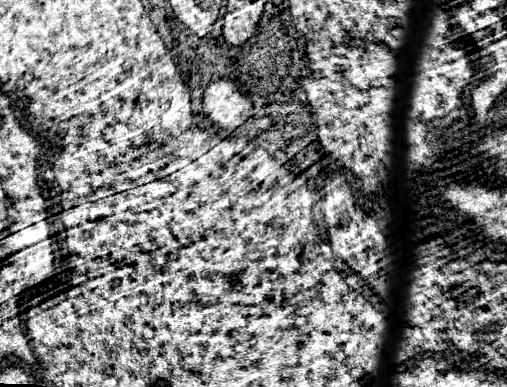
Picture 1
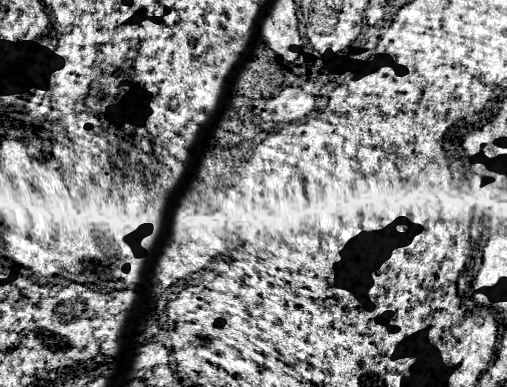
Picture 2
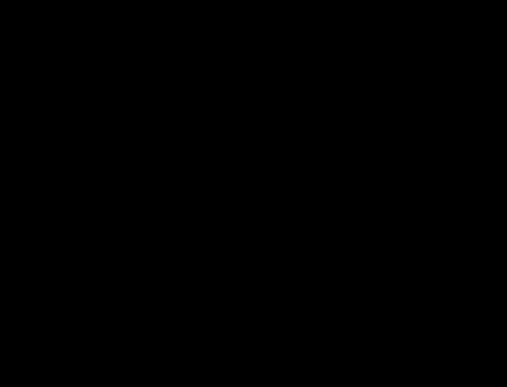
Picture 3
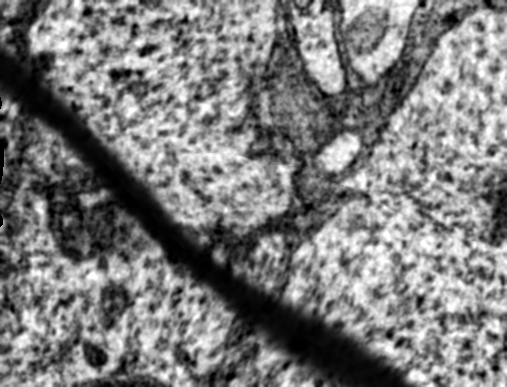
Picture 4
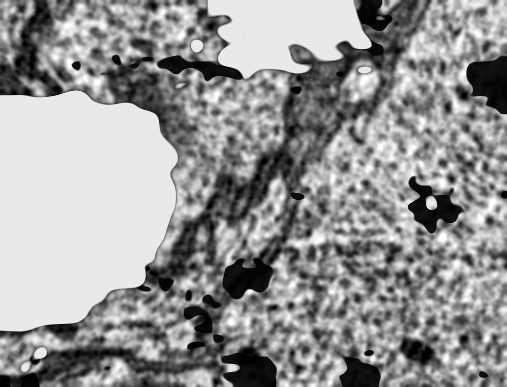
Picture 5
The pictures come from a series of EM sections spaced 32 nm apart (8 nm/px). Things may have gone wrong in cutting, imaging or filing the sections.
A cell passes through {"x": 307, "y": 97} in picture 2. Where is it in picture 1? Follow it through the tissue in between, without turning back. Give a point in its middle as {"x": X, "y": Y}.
{"x": 221, "y": 100}

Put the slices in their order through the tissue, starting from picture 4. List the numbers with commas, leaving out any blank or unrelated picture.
4, 1, 5, 2

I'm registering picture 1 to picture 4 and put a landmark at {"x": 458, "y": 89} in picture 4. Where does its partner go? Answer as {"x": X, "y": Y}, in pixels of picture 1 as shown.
{"x": 115, "y": 43}

